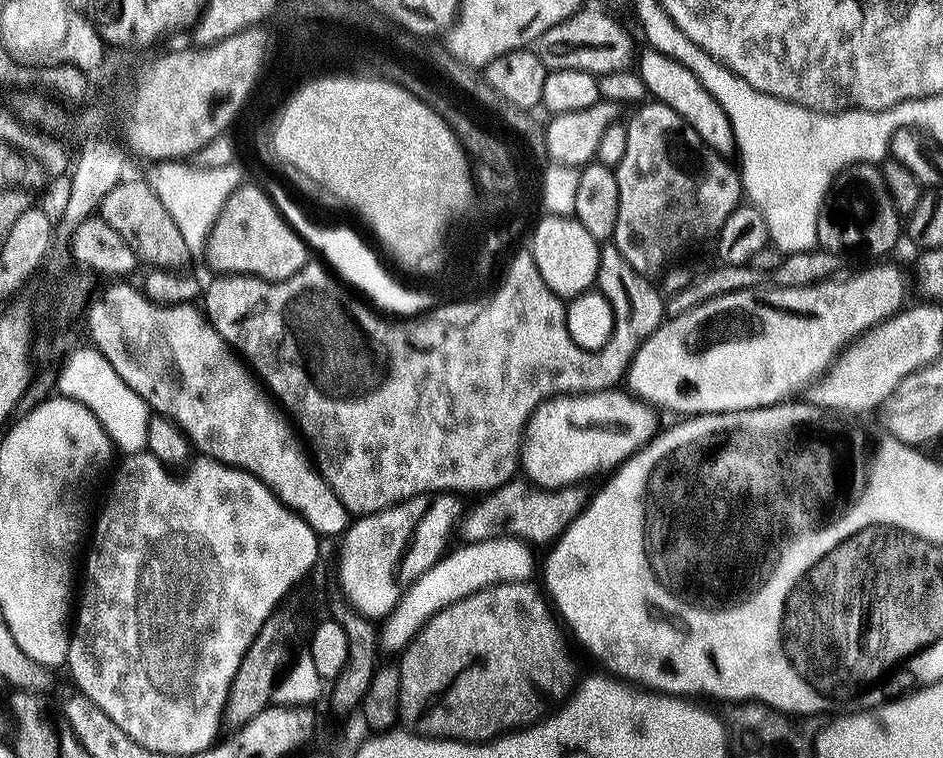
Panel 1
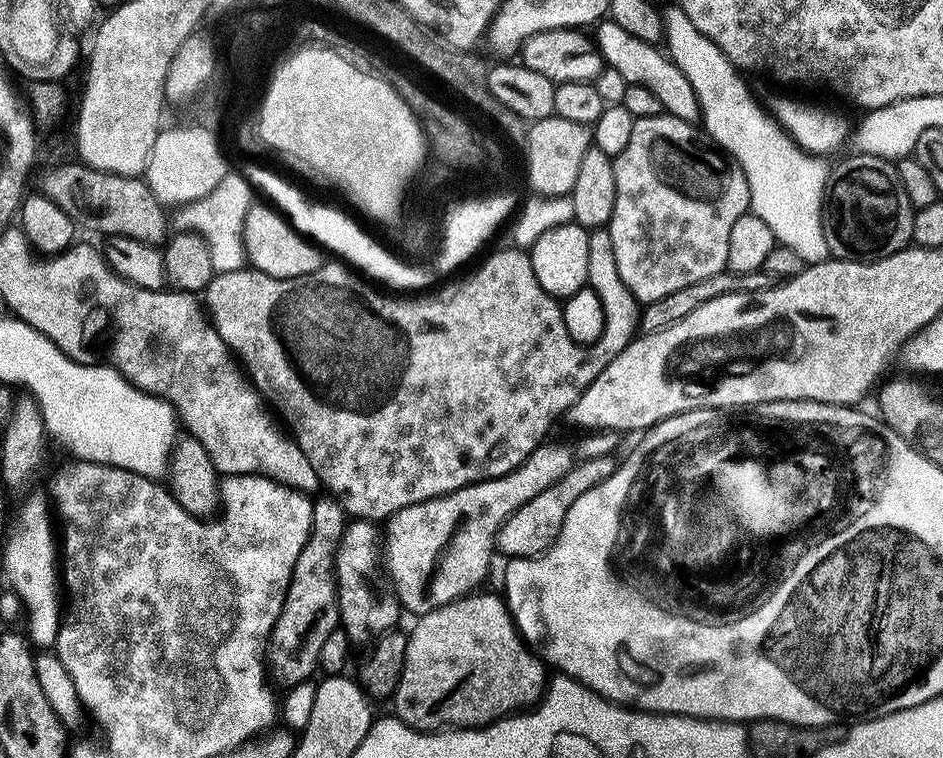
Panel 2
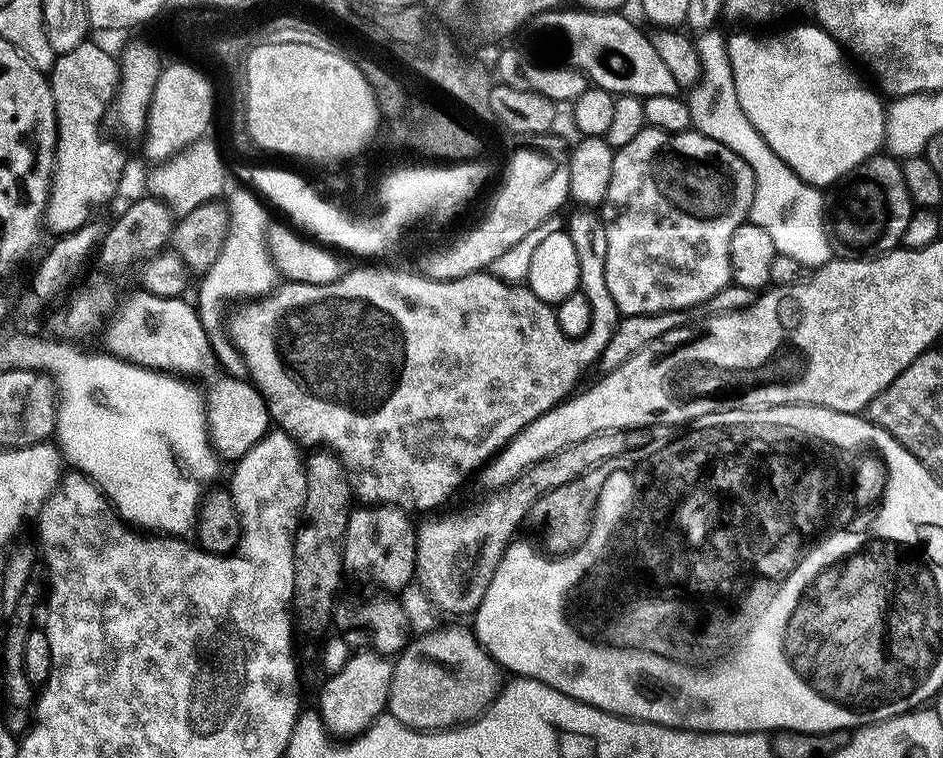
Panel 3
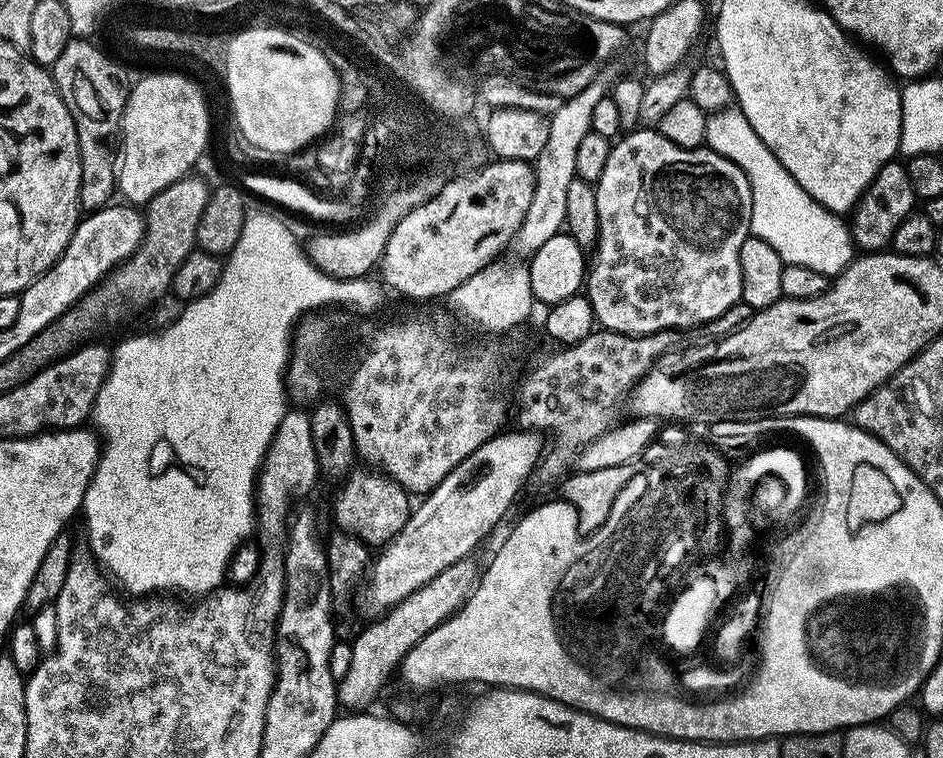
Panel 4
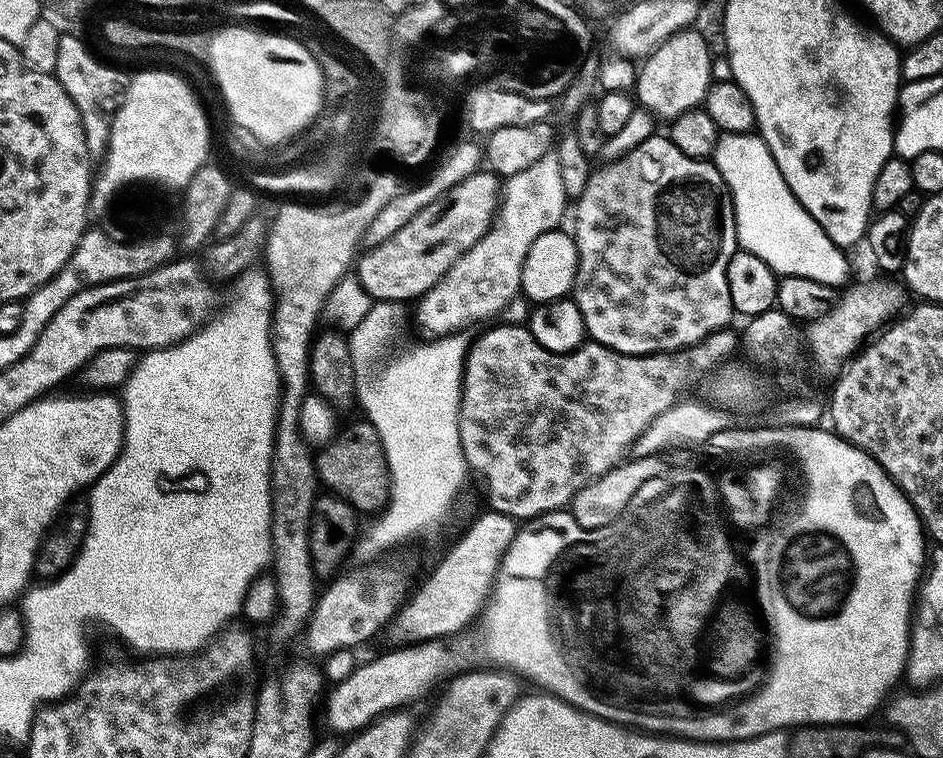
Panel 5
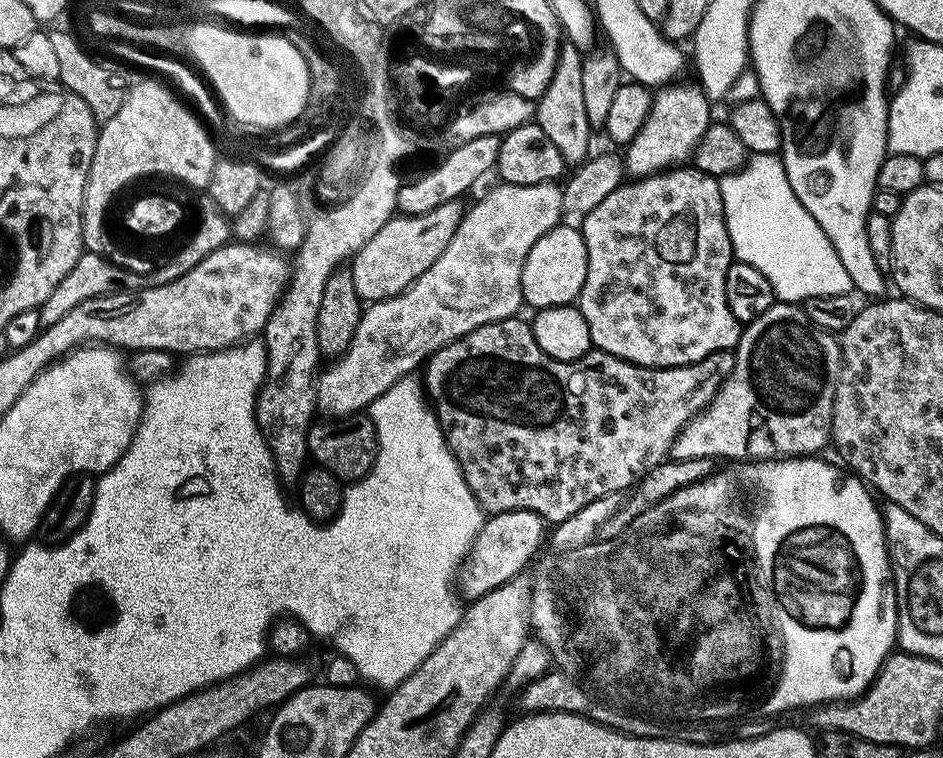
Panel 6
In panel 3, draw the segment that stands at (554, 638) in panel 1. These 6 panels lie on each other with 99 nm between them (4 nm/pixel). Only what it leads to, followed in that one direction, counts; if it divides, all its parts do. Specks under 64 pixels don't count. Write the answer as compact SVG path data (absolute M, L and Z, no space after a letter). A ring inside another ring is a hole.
M471 627L440 628L421 640L420 637L413 639L408 649L400 653L395 661L388 712L412 732L446 732L479 720L488 711L488 707L500 697L505 683L505 673L496 663L496 659L480 644L480 639Z

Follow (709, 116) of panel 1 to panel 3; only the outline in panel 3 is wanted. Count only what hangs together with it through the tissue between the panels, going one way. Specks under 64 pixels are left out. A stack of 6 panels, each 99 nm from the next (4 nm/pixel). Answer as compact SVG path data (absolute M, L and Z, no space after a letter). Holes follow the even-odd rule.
M556 10L556 24L564 24L564 32L576 44L576 69L583 72L595 87L613 96L634 96L644 100L655 96L676 96L678 87L661 55L655 50L649 33L631 24L624 14L616 12L566 12Z

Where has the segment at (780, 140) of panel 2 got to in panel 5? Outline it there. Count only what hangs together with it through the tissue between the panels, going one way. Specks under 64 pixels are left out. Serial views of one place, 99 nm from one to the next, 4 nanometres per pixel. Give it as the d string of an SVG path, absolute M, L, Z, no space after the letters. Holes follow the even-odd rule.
M730 133L721 135L714 155L716 168L728 184L736 207L740 248L754 254L774 270L777 277L808 278L813 282L843 289L852 276L849 253L829 238L826 230L798 202L790 190L774 154L759 135Z

